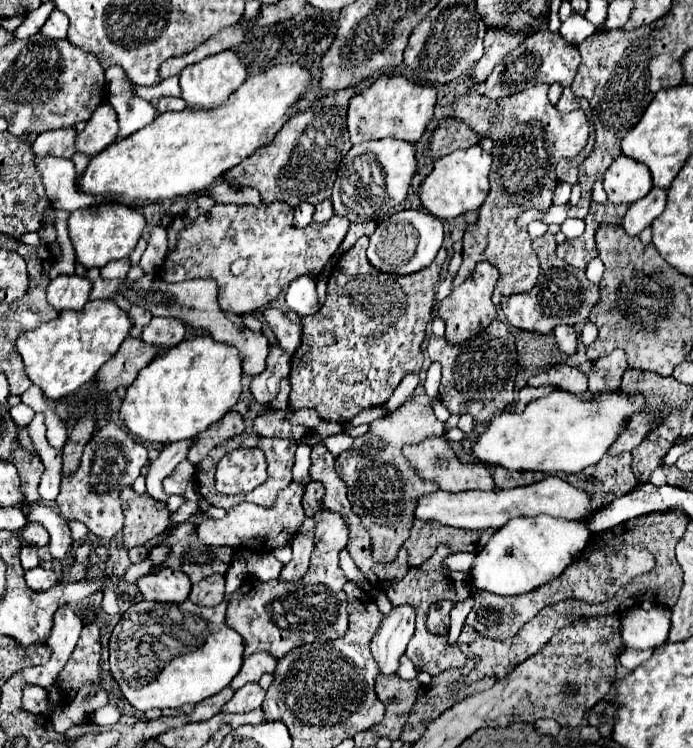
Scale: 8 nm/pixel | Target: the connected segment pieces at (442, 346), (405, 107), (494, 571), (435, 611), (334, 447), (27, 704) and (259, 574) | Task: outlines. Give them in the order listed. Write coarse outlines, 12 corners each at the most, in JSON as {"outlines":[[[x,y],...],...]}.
{"outlines":[[[500,319],[462,345],[430,337],[450,413],[512,405],[516,347]],[[380,75],[348,101],[352,143],[418,143],[436,89]],[[518,517],[476,555],[476,587],[522,595],[590,539],[584,521]],[[450,601],[429,608],[426,628],[435,635],[450,629]],[[342,433],[326,437],[322,443],[332,455],[344,453],[352,445],[352,437]],[[38,685],[24,689],[24,709],[46,715],[46,691]],[[252,553],[246,559],[250,575],[276,579],[282,563],[272,553]]]}

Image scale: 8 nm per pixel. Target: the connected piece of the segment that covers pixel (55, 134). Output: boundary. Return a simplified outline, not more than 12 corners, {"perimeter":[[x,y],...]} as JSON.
{"perimeter":[[54,129],[34,139],[36,157],[74,155],[76,129]]}

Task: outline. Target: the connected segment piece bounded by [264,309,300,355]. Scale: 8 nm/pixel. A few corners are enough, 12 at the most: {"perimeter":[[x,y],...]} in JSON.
{"perimeter":[[266,309],[264,317],[280,347],[292,355],[300,347],[300,325],[280,309]]}

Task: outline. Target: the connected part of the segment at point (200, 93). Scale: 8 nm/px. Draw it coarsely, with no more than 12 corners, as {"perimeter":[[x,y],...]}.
{"perimeter":[[236,51],[180,73],[188,105],[216,107],[248,77]]}

